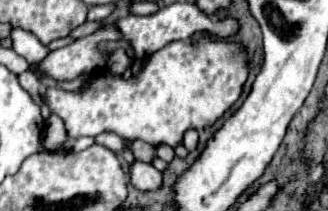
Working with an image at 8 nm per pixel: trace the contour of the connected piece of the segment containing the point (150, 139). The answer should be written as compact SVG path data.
M202 36L198 42L178 40L166 44L146 58L136 76L124 78L100 68L92 74L86 88L68 92L52 86L44 98L48 108L64 120L70 138L114 132L128 142L144 140L152 146L168 144L176 148L182 144L186 130L214 126L240 98L246 78L248 54L244 44Z

